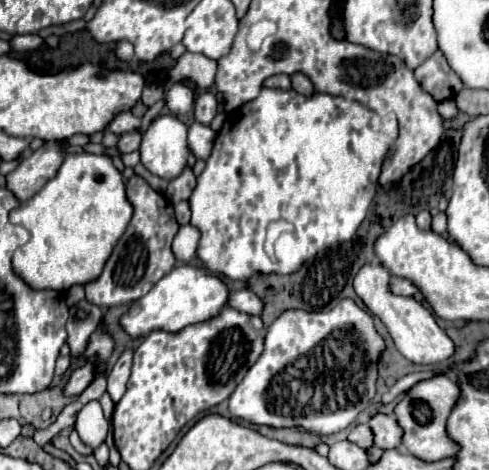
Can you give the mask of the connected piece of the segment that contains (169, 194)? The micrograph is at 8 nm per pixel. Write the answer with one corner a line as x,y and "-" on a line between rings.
187,165
187,167
181,171
179,177
175,177
175,179
169,181
169,187
167,187
167,191
165,191
165,197
171,199
173,203
177,203
177,201
181,201
181,199
189,199
193,187
195,187
195,175
193,175
193,169

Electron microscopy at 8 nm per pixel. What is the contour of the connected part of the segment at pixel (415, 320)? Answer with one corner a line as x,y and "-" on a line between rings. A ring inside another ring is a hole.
379,261
377,263
369,263
369,265
363,265
359,269
359,273
355,275
355,281
353,281
353,287
355,287
355,293
363,299
363,303
367,305
367,309
377,315
389,329
397,349
409,359
409,361
415,361
415,363
421,363
421,365
427,365
427,363
439,363
439,361
445,361
447,357
453,355
453,341
447,337
447,333
435,323
433,315
429,309
425,309
419,301
415,301
413,297
401,297
401,295
395,295
391,291
391,285
389,285
389,279
391,279
391,273
387,267
383,267

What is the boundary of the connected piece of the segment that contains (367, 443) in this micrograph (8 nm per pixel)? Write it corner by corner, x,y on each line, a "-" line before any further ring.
355,425
347,437
349,441
357,443
357,445
363,445
365,449
373,447
373,437
371,437
371,429
369,425

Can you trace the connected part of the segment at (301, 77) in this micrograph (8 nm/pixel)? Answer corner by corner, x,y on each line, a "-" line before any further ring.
293,73
291,75
291,87
297,91
297,93
307,93
311,95
315,91
311,79
305,75
305,73

